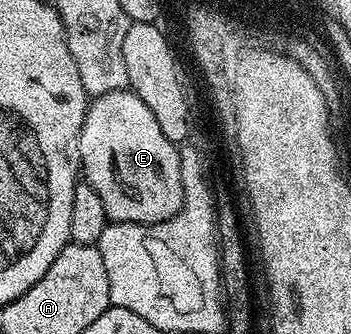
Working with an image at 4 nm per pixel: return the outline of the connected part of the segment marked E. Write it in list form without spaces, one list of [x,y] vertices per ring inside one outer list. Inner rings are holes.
[[[127,88],[103,93],[88,103],[79,135],[82,179],[101,197],[108,221],[117,224],[160,224],[173,218],[183,205],[183,165],[180,149],[161,134],[149,106]]]

